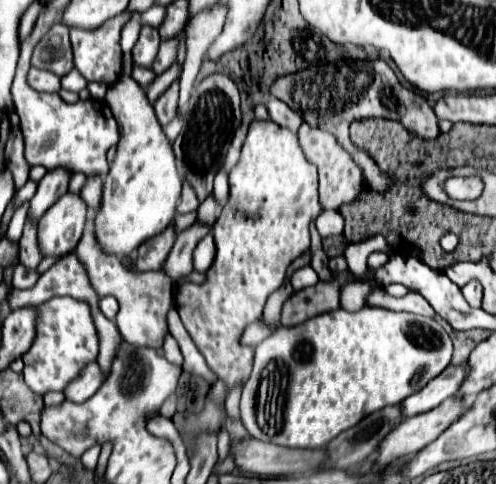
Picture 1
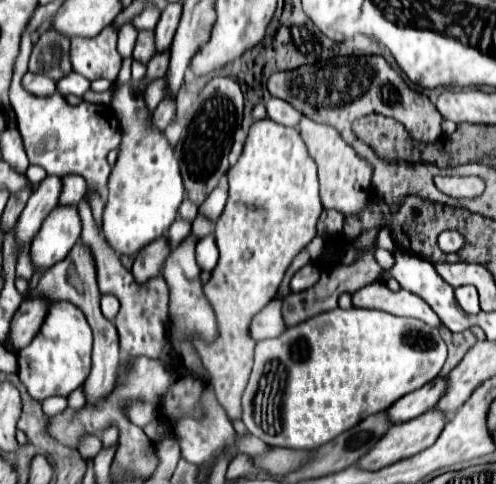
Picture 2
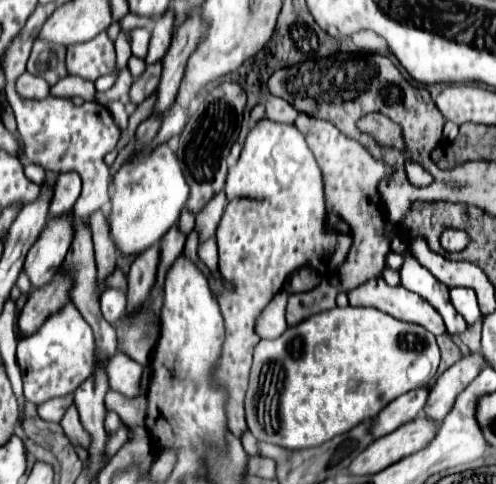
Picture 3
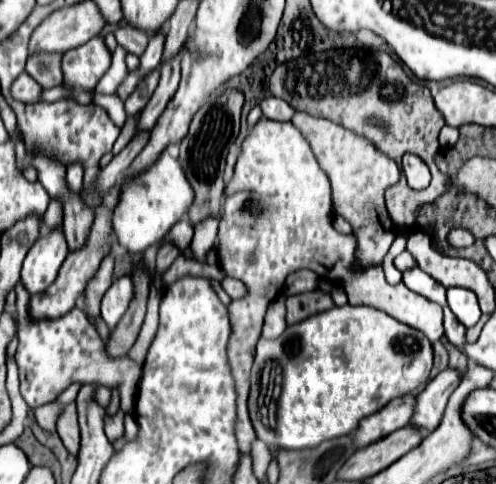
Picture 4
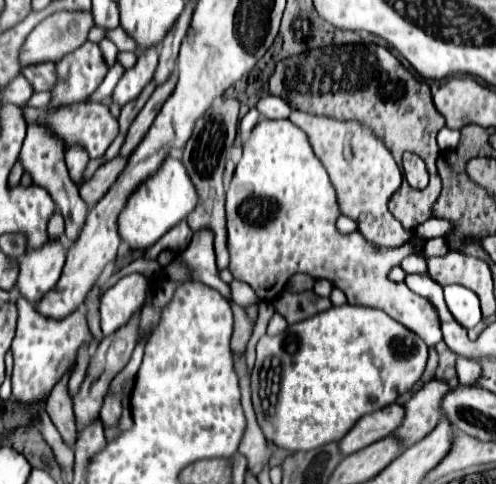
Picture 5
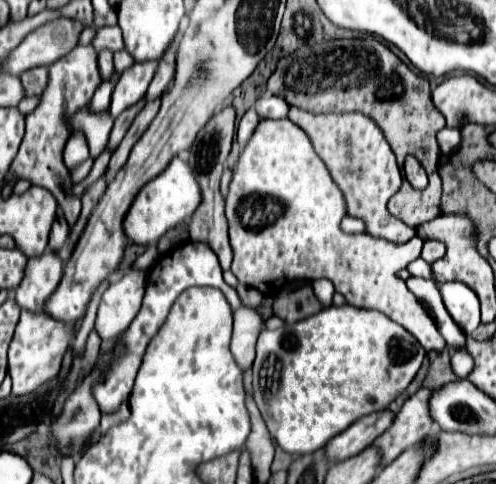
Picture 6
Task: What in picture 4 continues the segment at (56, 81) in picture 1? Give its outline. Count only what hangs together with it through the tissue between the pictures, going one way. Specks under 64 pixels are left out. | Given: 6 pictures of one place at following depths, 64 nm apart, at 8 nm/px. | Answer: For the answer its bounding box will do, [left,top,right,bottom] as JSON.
[12,72,44,102]

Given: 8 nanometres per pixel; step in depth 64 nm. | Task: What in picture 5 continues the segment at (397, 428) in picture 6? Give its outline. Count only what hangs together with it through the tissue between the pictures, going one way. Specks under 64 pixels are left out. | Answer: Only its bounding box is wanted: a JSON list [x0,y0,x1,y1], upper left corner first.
[394,380,448,448]

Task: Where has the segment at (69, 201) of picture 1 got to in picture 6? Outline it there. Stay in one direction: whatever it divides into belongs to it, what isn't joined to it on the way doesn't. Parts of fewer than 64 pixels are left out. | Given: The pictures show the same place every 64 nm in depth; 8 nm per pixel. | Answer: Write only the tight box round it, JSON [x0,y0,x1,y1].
[16,252,64,312]

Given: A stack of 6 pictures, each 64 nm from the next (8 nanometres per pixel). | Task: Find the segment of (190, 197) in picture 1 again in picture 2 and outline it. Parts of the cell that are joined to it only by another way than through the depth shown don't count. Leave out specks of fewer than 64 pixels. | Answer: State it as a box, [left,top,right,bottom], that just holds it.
[178,196,198,220]

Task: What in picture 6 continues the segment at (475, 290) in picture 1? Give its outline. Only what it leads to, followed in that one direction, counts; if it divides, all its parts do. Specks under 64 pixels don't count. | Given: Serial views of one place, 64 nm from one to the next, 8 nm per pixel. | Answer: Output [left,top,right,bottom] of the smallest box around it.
[438,282,480,334]

